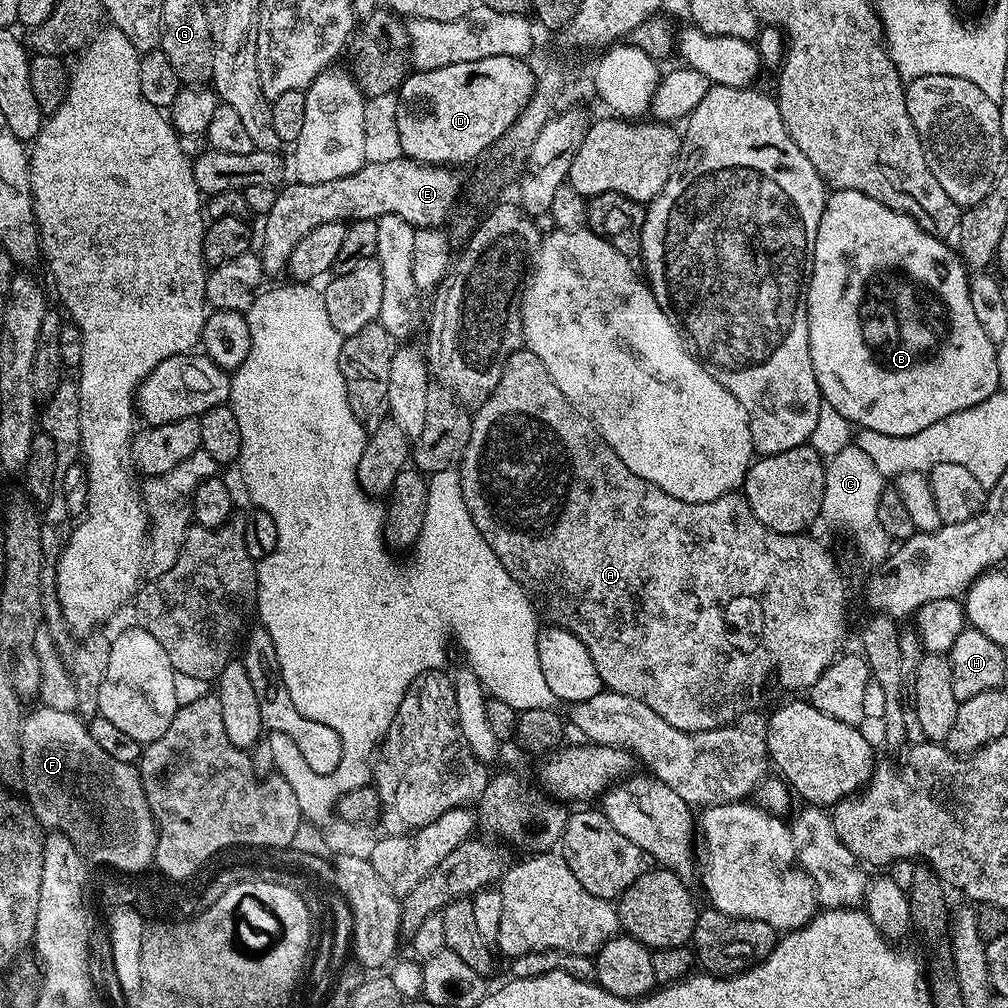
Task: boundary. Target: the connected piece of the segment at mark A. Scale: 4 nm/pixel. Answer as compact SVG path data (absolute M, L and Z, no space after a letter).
M521 350L508 356L502 378L498 378L498 386L494 386L490 398L486 398L486 402L475 409L470 442L466 442L466 454L460 459L458 471L466 510L470 510L470 518L474 518L474 526L478 526L490 550L498 554L502 566L506 566L506 570L522 585L524 591L534 597L542 612L544 607L545 614L552 619L549 621L557 628L574 633L582 646L586 646L590 658L594 658L594 666L605 689L627 694L629 698L638 698L638 702L646 702L646 706L650 706L658 718L666 718L666 722L678 730L705 732L735 725L736 716L759 702L760 691L771 678L772 672L776 672L782 687L808 690L845 651L848 600L844 597L840 568L835 558L828 553L826 545L819 544L812 534L778 534L762 526L762 522L754 518L754 510L750 510L747 500L736 492L728 492L710 502L691 504L666 494L666 490L654 486L654 482L646 482L646 478L638 478L638 474L634 474L634 470L630 470L630 466L626 466L626 462L622 462L622 458L610 450L602 434L592 425L592 419L583 416L568 401L566 394L554 386L554 378L550 378L550 370L542 366L542 358L538 358L538 354Z

